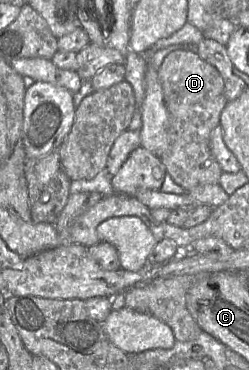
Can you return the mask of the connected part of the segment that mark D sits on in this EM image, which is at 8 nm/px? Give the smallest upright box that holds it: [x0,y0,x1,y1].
[157,50,228,191]

